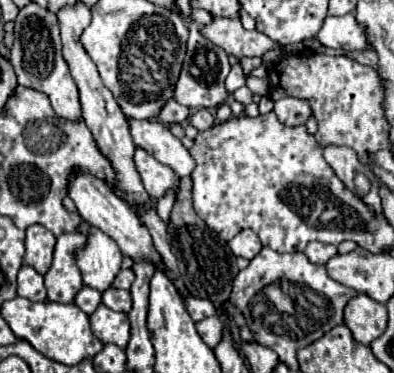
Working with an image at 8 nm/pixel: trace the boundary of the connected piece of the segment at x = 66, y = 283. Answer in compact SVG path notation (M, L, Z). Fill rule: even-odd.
M79 232L75 234L63 234L57 238L53 264L45 274L45 288L47 296L53 302L73 302L75 294L83 286L81 278L77 278L75 268L75 248L83 246L83 236Z

